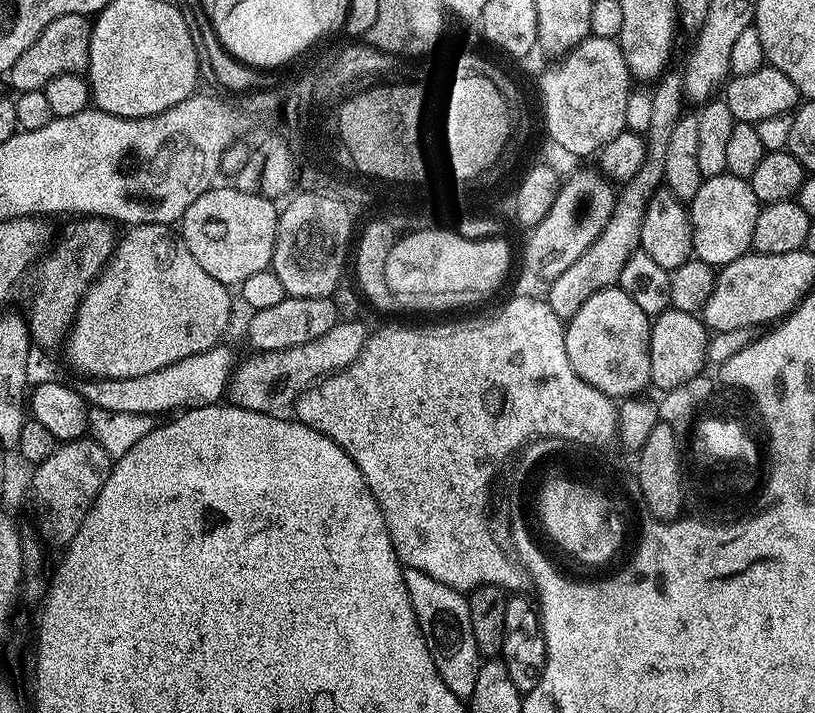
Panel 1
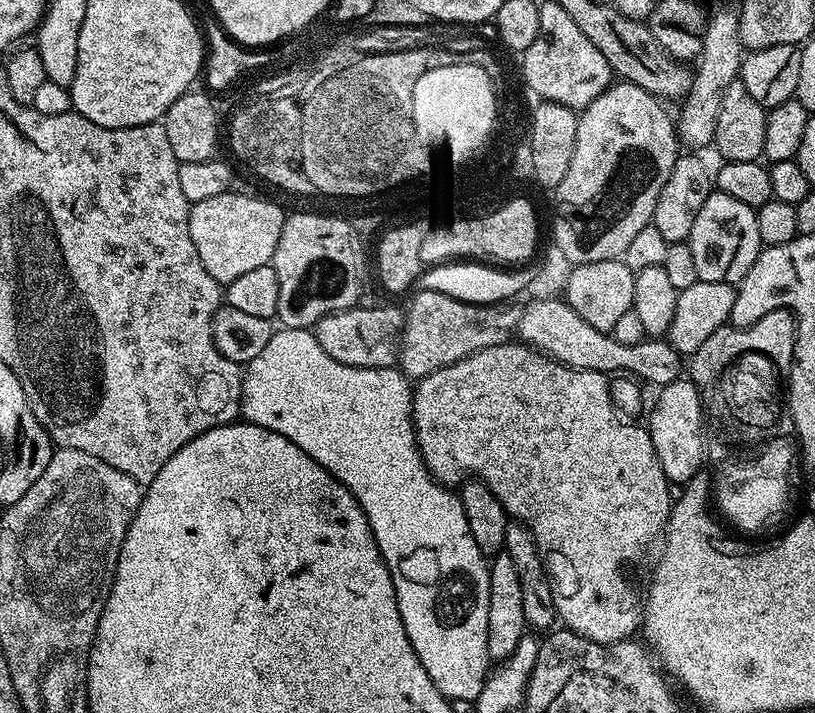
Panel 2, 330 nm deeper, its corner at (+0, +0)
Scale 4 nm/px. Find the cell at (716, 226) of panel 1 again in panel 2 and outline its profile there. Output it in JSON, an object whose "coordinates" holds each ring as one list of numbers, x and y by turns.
{"coordinates":[[712,190,702,202,702,210,698,210,694,218,693,229,690,230,686,243,698,266,698,280,739,285,750,266,754,266,762,247,756,209,746,206,746,202,738,202,738,198,730,198,730,194]]}

